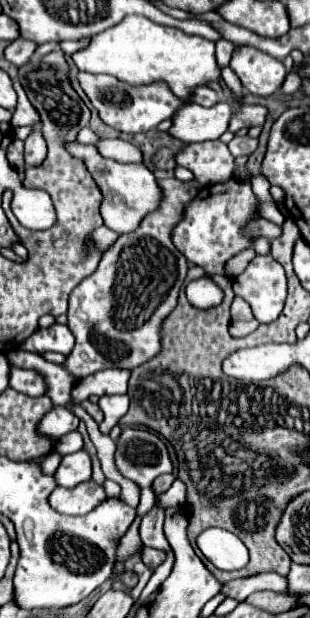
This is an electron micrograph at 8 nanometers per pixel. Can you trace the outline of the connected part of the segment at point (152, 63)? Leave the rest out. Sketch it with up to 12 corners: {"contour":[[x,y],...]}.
{"contour":[[145,16],[73,54],[83,72],[165,82],[185,102],[221,80],[215,42]]}

